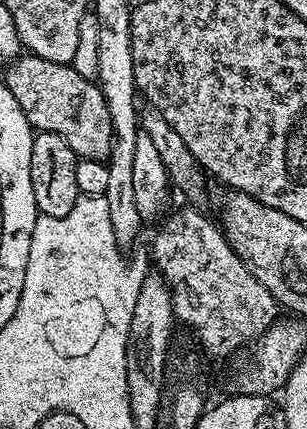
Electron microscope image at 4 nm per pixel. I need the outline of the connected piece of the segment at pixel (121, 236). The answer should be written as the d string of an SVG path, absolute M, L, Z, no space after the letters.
M119 84L119 92L111 92L111 103L107 105L109 118L113 122L113 138L111 139L111 155L106 161L109 170L109 190L106 198L109 202L109 218L113 222L113 234L120 246L133 243L139 236L139 229L144 227L144 222L137 214L132 189L133 150L141 131L141 120L137 112L135 116L135 100L137 101L135 84Z

